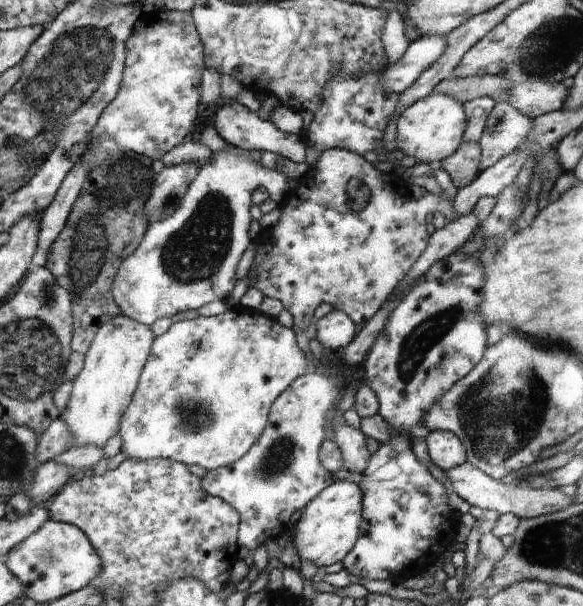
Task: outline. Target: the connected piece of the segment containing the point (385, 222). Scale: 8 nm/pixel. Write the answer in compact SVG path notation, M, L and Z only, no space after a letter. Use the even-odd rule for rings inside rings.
M333 148L323 152L317 159L317 162L311 167L314 170L314 191L310 195L312 199L311 204L298 203L295 201L289 201L283 206L283 215L281 221L272 227L272 240L264 241L259 239L256 244L255 261L252 264L252 269L256 270L254 274L252 287L257 288L264 297L273 298L280 301L284 308L286 308L294 318L294 332L296 328L300 327L304 330L310 325L312 320L312 315L316 311L316 307L319 307L322 303L330 304L334 310L339 310L346 312L348 316L351 317L355 323L362 323L364 326L366 323L371 321L374 316L384 307L385 303L392 297L395 292L395 287L399 286L402 280L407 276L408 271L411 270L413 266L418 262L418 260L426 253L426 245L428 244L428 233L426 233L426 223L424 223L424 217L428 213L434 214L435 212L440 212L445 218L448 218L452 212L455 211L453 208L453 203L448 201L446 198L441 198L438 194L428 192L425 196L419 199L413 199L410 193L408 183L404 183L398 175L393 175L391 170L385 169L383 167L377 166L376 164L368 163L362 156L351 153L350 151L344 149ZM358 177L362 182L368 186L371 192L370 201L364 209L360 211L354 211L350 207L348 201L349 195L347 193L347 185L351 178Z

